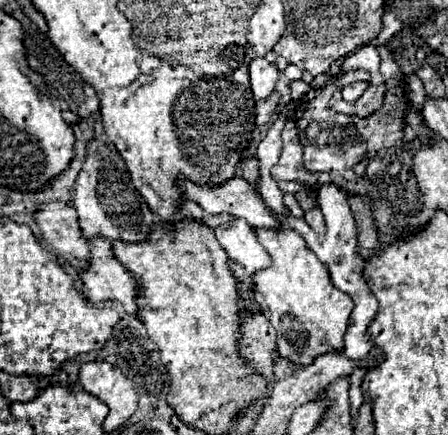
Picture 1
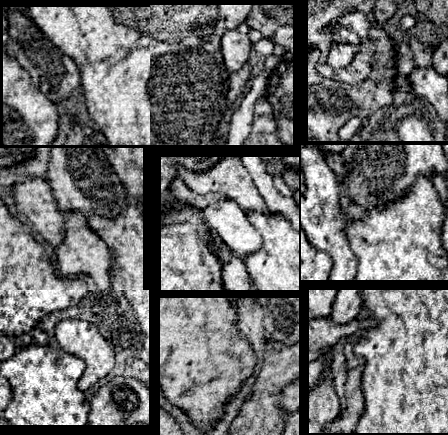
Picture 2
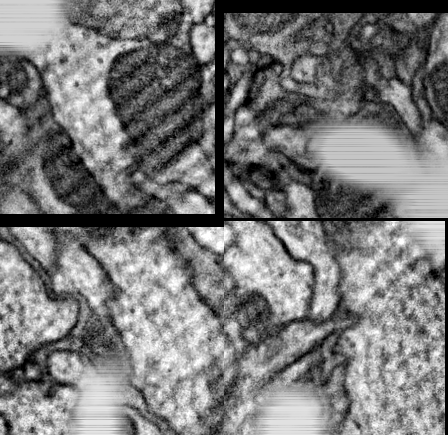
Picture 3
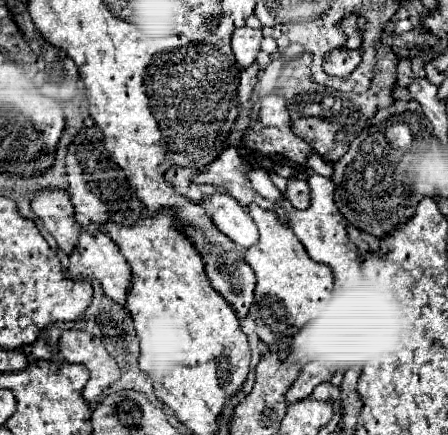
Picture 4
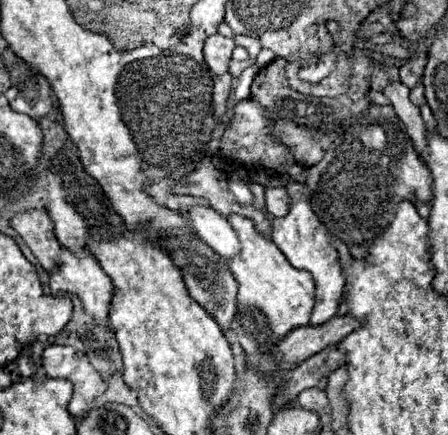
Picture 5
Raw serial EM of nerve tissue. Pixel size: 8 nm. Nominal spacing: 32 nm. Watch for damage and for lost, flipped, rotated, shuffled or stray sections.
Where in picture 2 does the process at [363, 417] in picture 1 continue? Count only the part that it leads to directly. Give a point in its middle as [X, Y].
[348, 424]

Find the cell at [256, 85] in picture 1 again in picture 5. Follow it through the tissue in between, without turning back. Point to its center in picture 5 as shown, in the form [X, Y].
[219, 49]

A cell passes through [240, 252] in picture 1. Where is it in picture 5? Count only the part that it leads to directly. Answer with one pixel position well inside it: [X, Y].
[216, 229]

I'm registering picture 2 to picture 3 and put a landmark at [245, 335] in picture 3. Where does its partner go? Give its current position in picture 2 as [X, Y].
[269, 339]

